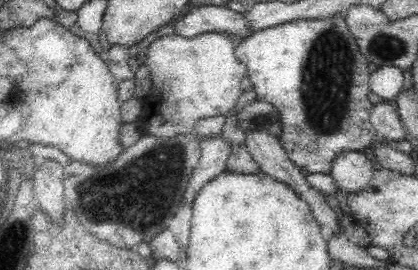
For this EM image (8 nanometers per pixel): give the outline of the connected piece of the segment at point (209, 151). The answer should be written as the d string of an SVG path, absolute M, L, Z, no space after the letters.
M221 133L208 138L201 138L199 145L200 158L192 171L190 182L188 182L183 196L183 202L187 202L187 206L190 208L193 206L198 190L223 174L226 160L228 160L232 148L232 144L228 144Z

